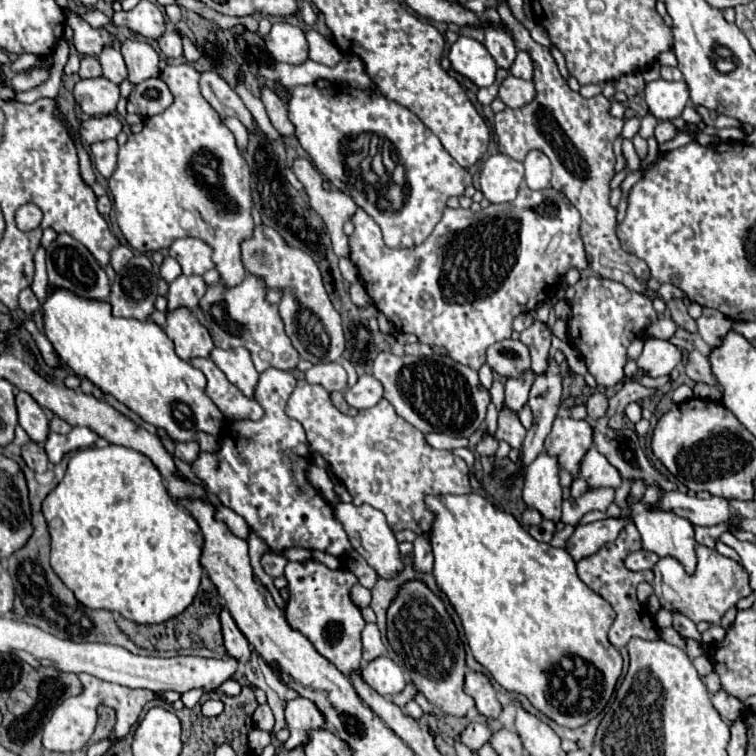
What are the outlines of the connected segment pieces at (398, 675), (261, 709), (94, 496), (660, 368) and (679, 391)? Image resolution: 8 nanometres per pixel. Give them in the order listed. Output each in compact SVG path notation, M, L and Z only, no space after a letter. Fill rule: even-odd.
M385 655L365 663L365 667L361 669L361 677L379 695L395 695L395 693L403 691L403 687L405 687L405 677L403 677L401 667L395 665Z
M267 703L257 707L257 711L255 711L255 715L253 715L253 721L255 721L255 725L257 725L259 729L263 729L263 731L269 731L269 733L273 731L275 717L273 717L273 711L269 709L269 705L267 705Z
M119 445L81 449L71 457L63 481L45 497L41 509L51 533L51 567L81 605L117 611L135 623L163 623L193 603L203 575L199 563L203 535L189 511L169 497L149 457Z
M647 339L637 365L649 377L663 377L669 375L681 363L681 359L683 355L673 343L663 339Z
M681 385L674 390L672 400L675 404L683 404L694 397L693 390L687 385Z

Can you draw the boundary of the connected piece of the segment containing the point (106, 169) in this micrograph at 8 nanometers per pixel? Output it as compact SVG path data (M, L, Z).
M101 141L101 143L93 143L91 145L91 157L93 157L93 165L97 167L97 171L109 179L111 173L117 167L117 141Z

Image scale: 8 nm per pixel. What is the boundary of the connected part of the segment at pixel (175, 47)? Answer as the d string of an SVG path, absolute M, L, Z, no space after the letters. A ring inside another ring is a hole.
M165 31L165 35L161 35L161 39L157 39L157 45L165 57L175 59L175 57L183 55L181 37L175 31Z

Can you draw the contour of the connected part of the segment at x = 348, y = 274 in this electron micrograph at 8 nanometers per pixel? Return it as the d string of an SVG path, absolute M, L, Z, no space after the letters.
M341 259L341 261L339 261L339 269L341 269L343 277L345 277L349 283L357 283L357 281L359 281L359 269L357 269L349 259Z

